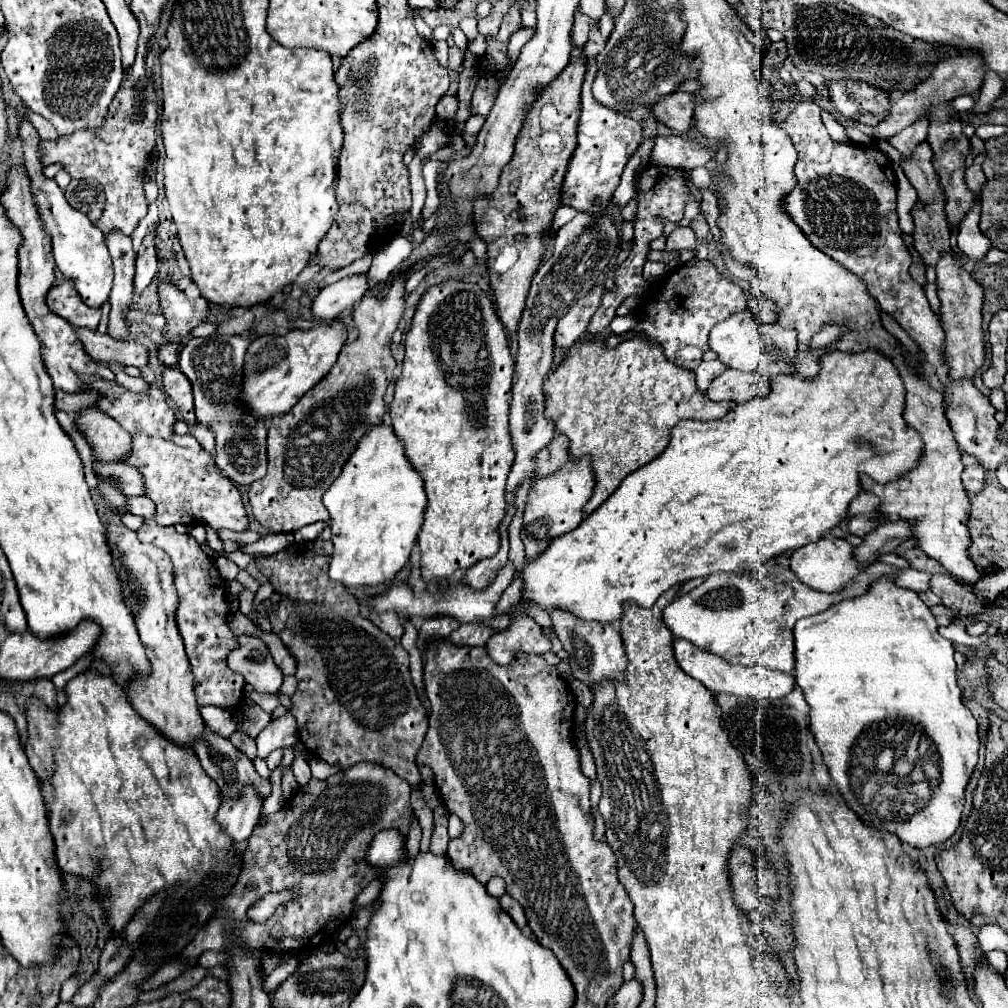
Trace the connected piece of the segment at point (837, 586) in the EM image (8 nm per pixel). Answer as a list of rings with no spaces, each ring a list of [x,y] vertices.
[[[822,536],[816,542],[810,542],[798,550],[792,552],[790,556],[790,568],[798,576],[800,582],[808,584],[814,590],[822,592],[838,592],[842,590],[856,574],[860,574],[860,564],[854,560],[854,548],[844,540],[844,538],[834,538],[834,536]]]

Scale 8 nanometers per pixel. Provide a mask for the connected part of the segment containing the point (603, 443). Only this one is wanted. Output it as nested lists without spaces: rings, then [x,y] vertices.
[[[640,332],[614,348],[608,348],[604,338],[578,340],[546,380],[546,416],[568,436],[570,456],[592,456],[596,486],[584,514],[592,514],[630,472],[652,462],[668,446],[670,430],[682,418],[716,420],[730,406],[712,402],[698,390],[694,372],[666,360],[662,346]]]

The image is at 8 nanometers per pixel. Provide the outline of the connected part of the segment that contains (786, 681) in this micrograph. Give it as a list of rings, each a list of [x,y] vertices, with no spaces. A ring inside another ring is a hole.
[[[674,640],[674,656],[676,656],[678,666],[688,676],[702,682],[712,694],[722,694],[724,692],[724,694],[762,700],[762,698],[782,698],[788,692],[792,692],[792,688],[794,688],[794,676],[792,674],[770,670],[770,668],[764,668],[764,666],[758,666],[758,664],[754,664],[754,666],[730,664],[724,658],[714,656],[712,652],[694,648],[694,644],[690,644],[688,640]]]

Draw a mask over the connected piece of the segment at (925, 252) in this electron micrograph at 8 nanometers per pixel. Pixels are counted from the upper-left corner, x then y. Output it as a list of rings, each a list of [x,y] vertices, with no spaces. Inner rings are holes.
[[[926,140],[920,142],[914,148],[912,156],[902,158],[900,166],[902,166],[906,178],[916,188],[916,194],[918,194],[918,202],[912,208],[912,218],[914,218],[914,224],[916,224],[916,230],[912,234],[914,248],[920,252],[920,256],[924,258],[926,264],[936,266],[940,254],[944,254],[944,252],[951,253],[952,249],[950,247],[950,230],[946,226],[946,214],[944,214],[946,198],[944,198],[944,190],[938,184],[938,176],[934,172],[934,166],[932,166],[932,148],[930,148],[930,144]]]

